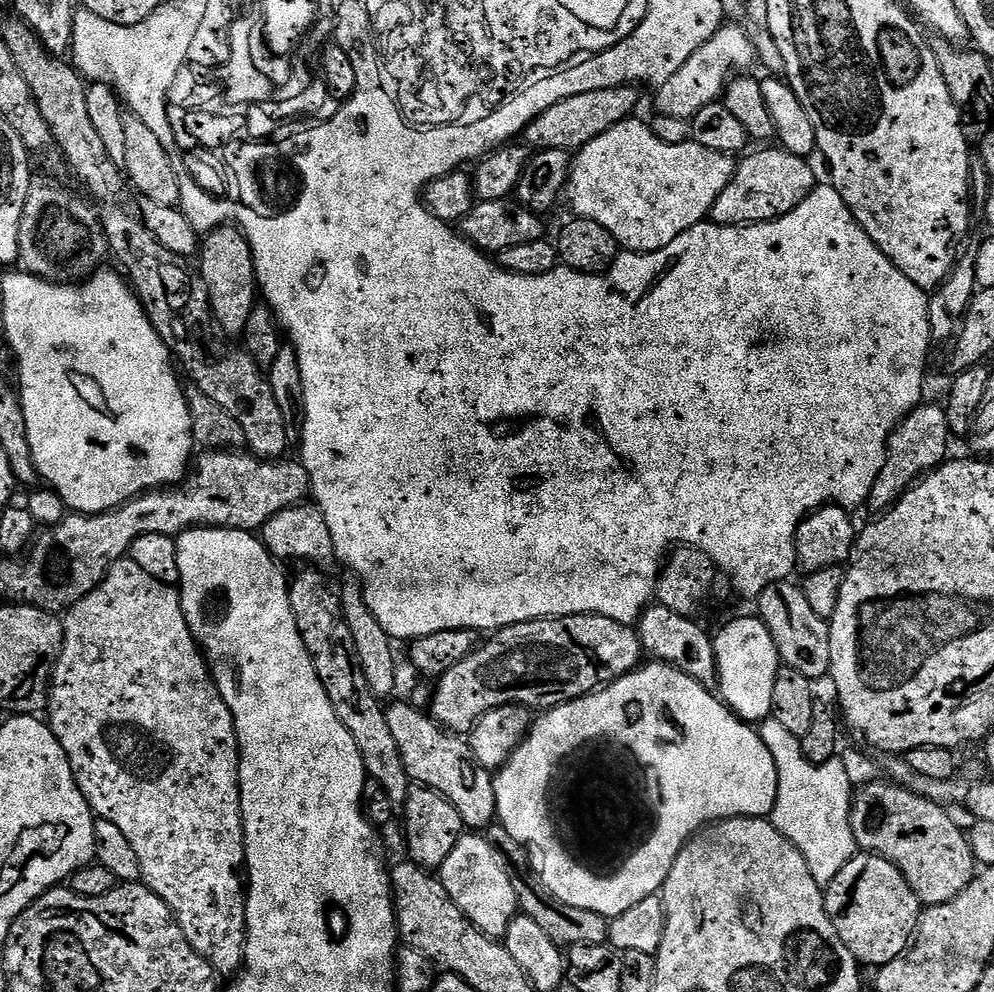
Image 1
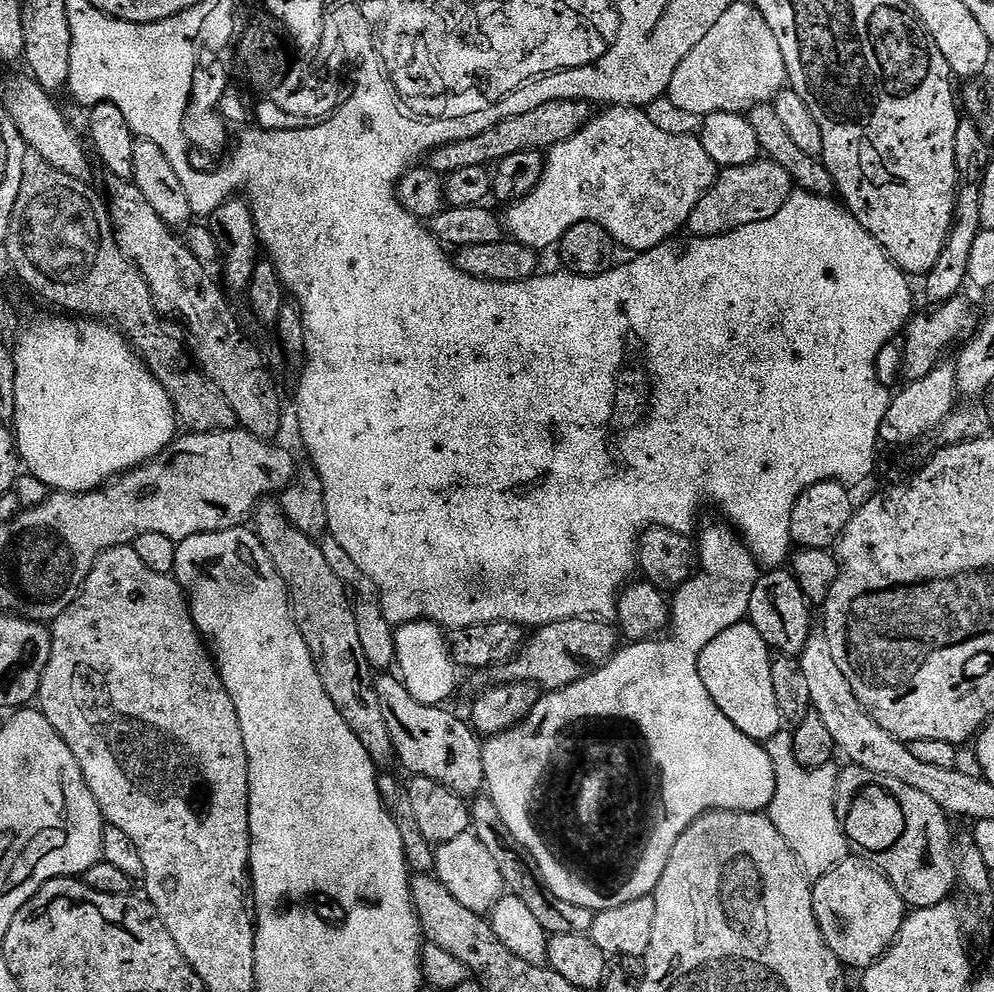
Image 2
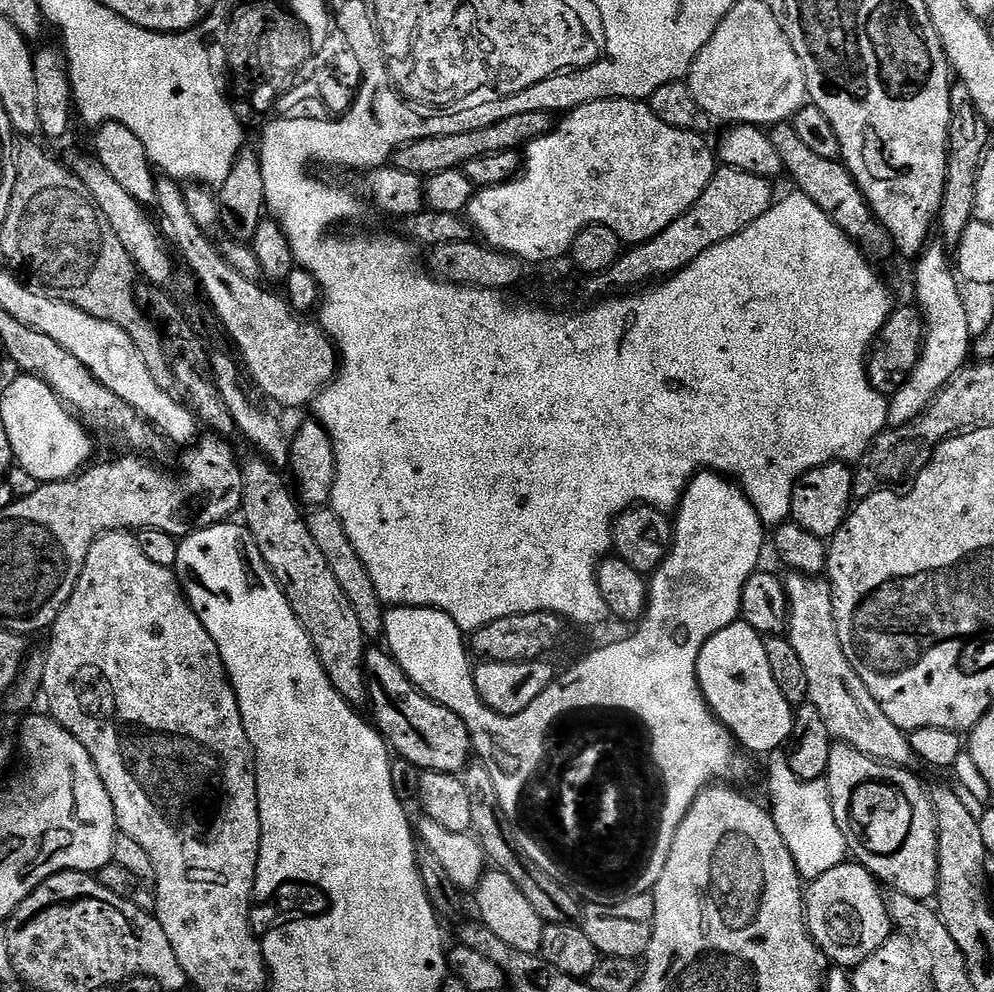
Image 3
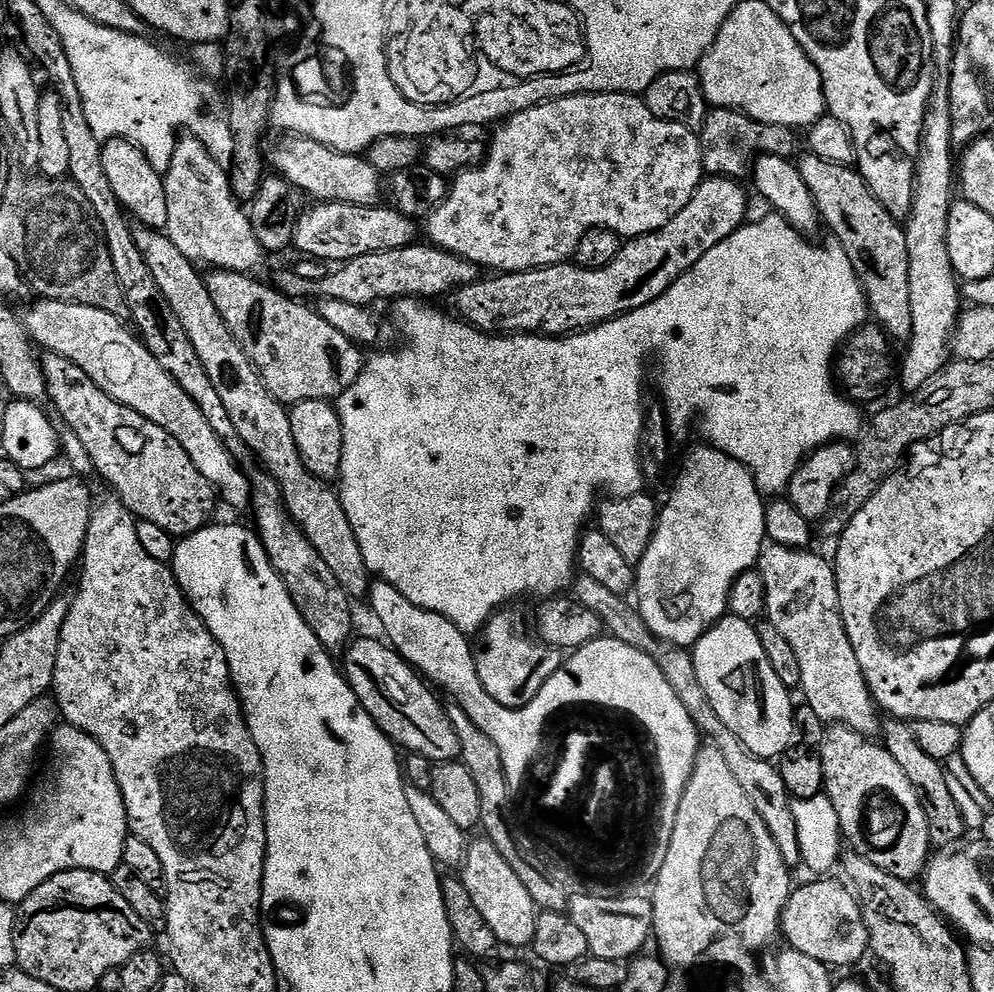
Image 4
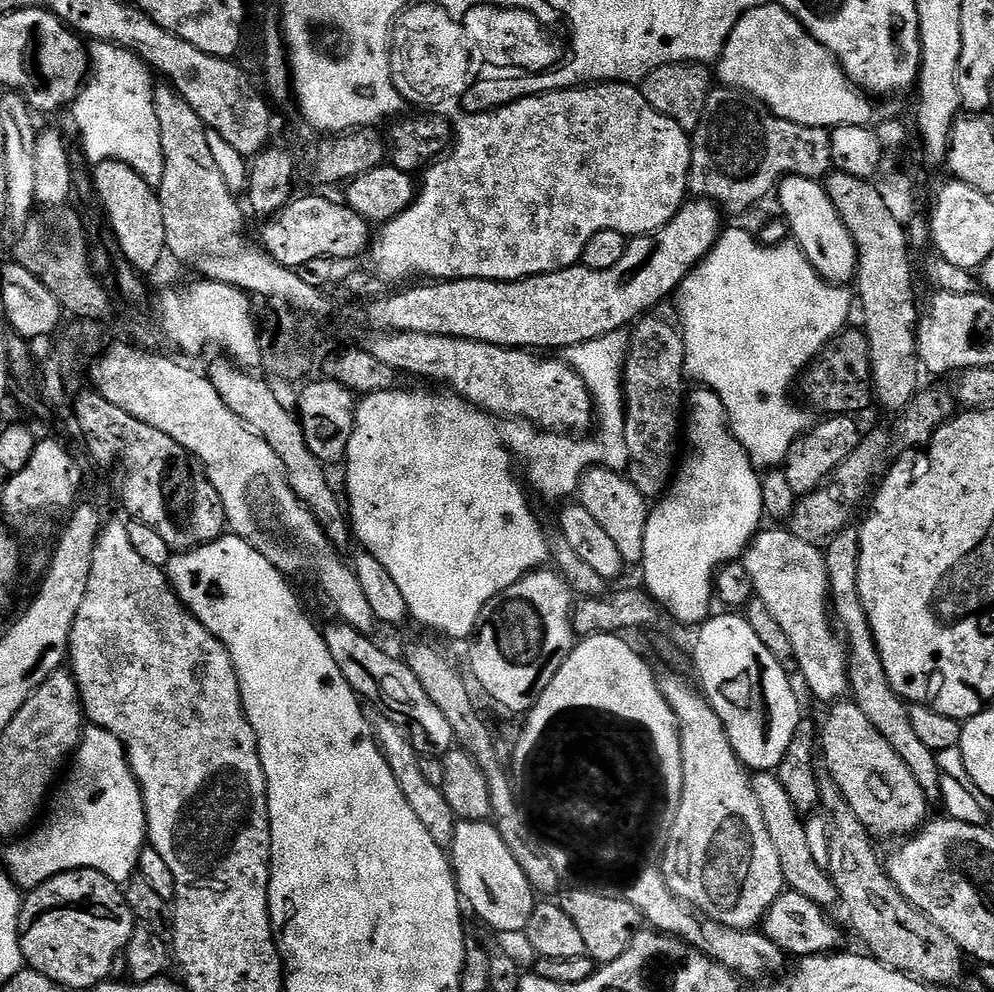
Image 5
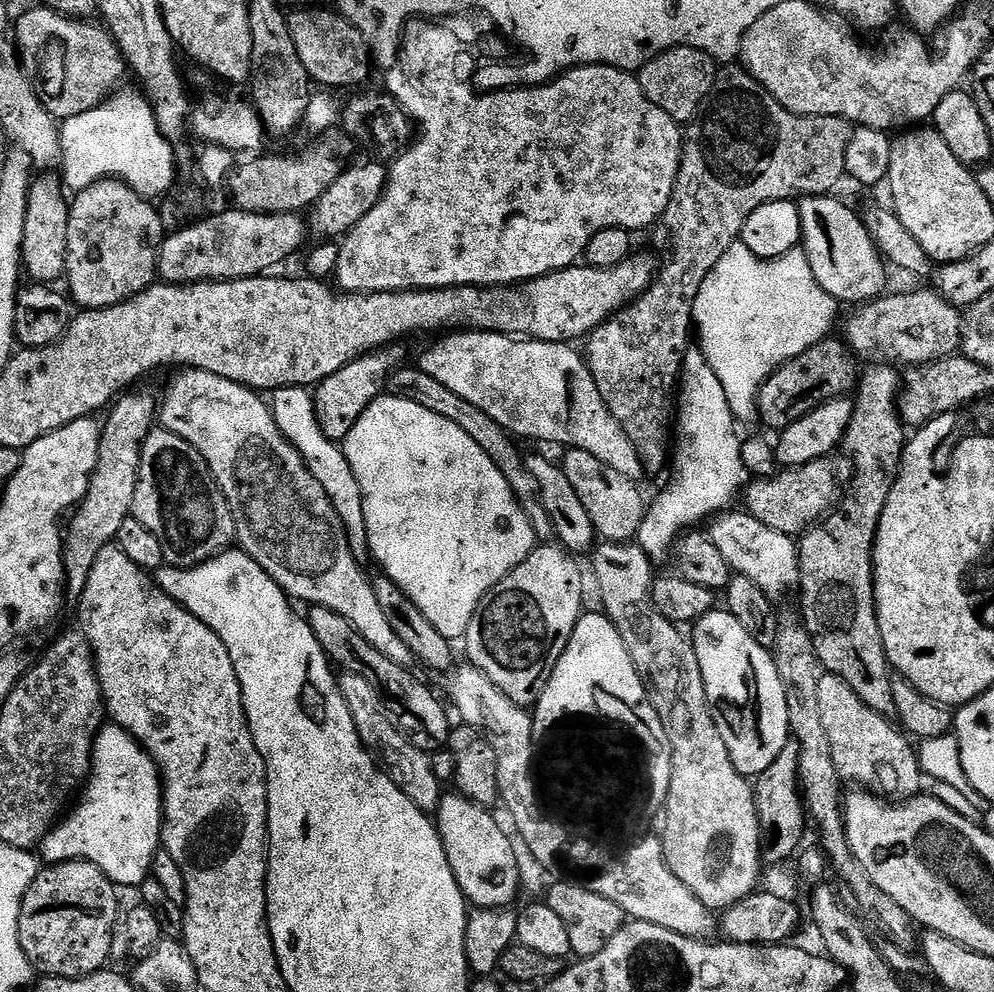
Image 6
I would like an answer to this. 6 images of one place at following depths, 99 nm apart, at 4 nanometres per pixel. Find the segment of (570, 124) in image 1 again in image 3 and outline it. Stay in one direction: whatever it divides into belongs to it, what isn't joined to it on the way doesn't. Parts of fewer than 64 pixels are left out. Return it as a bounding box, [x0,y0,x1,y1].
[391,111,554,178]

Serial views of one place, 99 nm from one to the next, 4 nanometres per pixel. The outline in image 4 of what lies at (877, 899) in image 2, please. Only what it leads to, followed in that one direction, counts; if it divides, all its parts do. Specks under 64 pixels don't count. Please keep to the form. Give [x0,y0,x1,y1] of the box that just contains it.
[780,878,870,969]

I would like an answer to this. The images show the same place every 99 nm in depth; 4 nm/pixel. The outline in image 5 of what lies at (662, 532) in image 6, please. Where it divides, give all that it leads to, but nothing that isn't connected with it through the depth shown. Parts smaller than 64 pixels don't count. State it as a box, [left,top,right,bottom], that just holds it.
[642,386,765,626]

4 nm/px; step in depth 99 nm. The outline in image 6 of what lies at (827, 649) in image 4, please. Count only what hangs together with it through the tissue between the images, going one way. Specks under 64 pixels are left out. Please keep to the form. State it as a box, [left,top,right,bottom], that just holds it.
[710,511,800,598]

